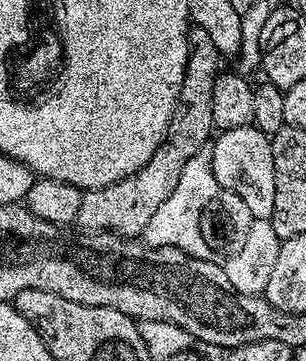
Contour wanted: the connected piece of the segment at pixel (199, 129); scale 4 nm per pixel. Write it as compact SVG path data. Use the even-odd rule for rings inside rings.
M195 26L187 34L187 65L185 78L181 82L179 100L175 104L175 113L167 127L167 137L161 142L159 149L131 176L121 178L104 188L89 188L83 192L78 227L83 230L106 230L118 232L128 238L142 237L145 226L149 226L149 218L157 214L161 202L177 190L177 182L181 178L181 170L197 150L208 143L215 123L213 122L213 86L216 76L220 75L219 60L221 53L213 46L213 38L205 34L205 30Z

